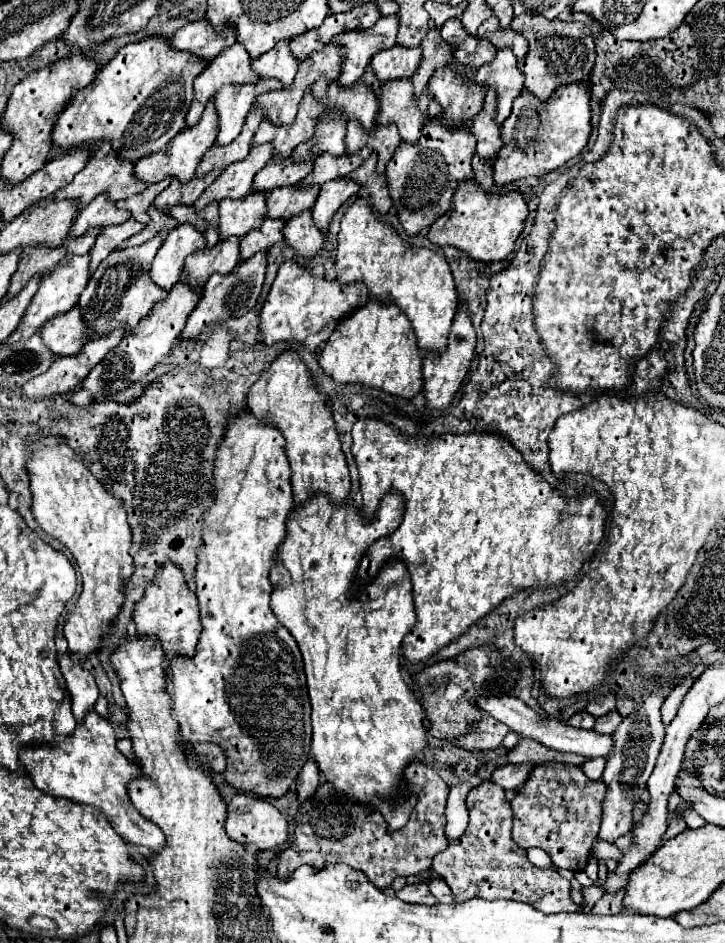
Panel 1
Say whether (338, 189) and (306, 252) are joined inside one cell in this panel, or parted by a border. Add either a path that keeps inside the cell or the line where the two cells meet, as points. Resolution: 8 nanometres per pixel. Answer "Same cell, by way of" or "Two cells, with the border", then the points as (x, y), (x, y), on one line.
Two cells, with the border (311, 210), (313, 222), (325, 236)

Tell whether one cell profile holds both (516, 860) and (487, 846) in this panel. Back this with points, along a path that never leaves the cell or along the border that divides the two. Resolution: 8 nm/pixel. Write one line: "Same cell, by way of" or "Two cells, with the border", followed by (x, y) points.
Same cell, by way of (501, 856)

